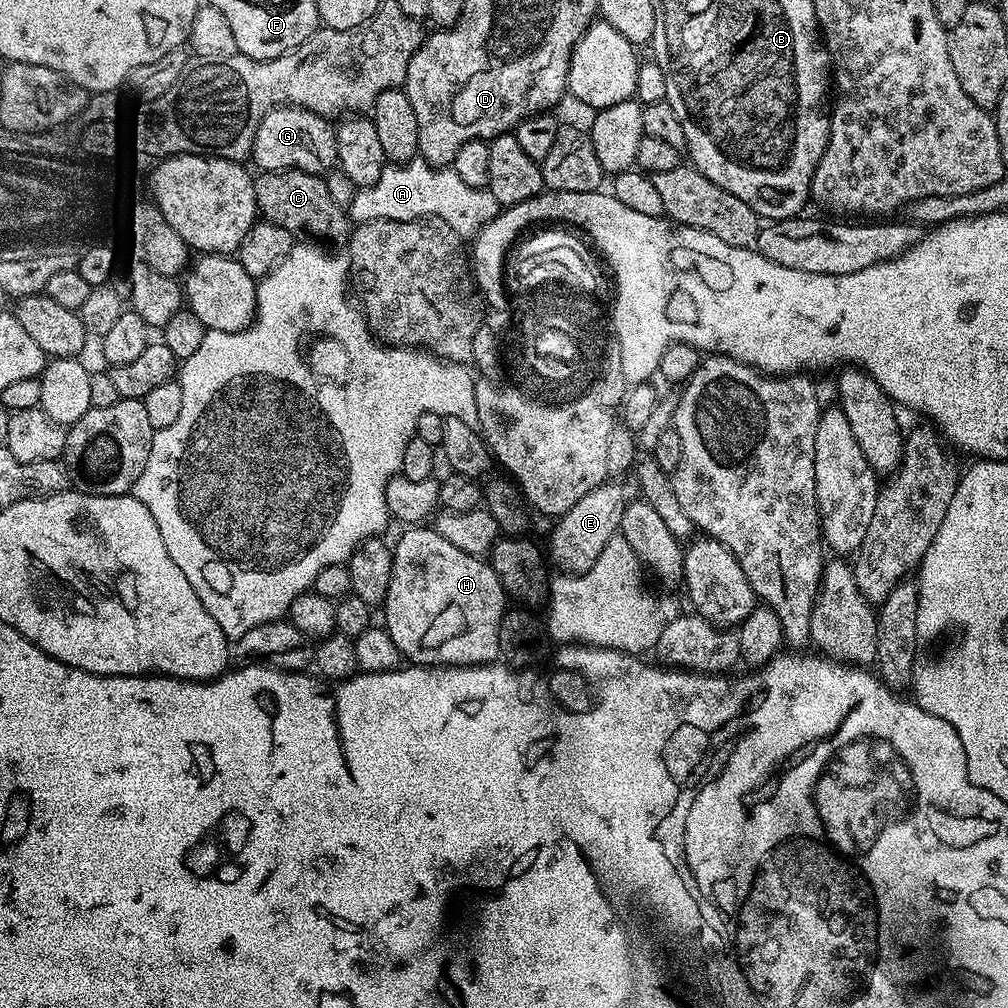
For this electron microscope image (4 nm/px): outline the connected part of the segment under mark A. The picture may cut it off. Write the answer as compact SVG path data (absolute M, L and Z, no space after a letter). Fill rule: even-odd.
M415 158L408 163L389 163L382 170L382 178L378 178L378 182L374 182L374 186L357 191L350 209L350 216L356 224L365 224L371 220L427 220L431 218L433 220L446 222L446 226L450 226L461 238L472 238L475 237L476 233L479 232L481 228L485 228L501 210L502 205L498 202L498 198L494 198L494 194L490 194L487 187L475 188L474 186L466 186L466 182L462 182L462 178L458 178L458 174L452 171L451 167L445 166L441 169L433 168L432 165L427 164L425 160Z

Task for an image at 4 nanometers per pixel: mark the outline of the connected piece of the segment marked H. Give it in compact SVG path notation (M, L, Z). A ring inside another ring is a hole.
M408 526L403 529L404 533L401 534L397 540L394 540L394 547L392 549L392 573L390 574L390 590L386 590L386 598L384 599L384 603L382 605L382 611L384 611L384 620L382 620L383 628L388 631L390 634L390 638L394 638L394 646L398 646L398 650L400 651L401 657L405 661L415 662L420 666L467 666L469 664L491 664L493 661L500 656L500 623L502 622L502 618L504 617L504 613L506 611L506 603L504 604L504 600L506 601L506 593L504 591L504 587L502 586L502 582L498 578L498 574L495 570L493 570L491 563L487 559L481 558L479 556L471 556L470 554L466 554L466 550L458 550L458 546L454 546L451 542L446 542L446 538L442 538L442 534L438 534L436 532L435 527L432 526Z

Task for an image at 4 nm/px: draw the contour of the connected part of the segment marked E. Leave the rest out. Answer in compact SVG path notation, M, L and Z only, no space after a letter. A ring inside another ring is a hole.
M625 474L612 476L594 490L590 490L590 494L578 498L576 505L570 506L570 510L566 510L566 514L562 514L555 521L556 526L548 540L548 548L546 544L551 563L556 563L561 573L582 573L590 570L598 560L600 552L610 542L610 538L619 533L622 513L626 511L626 506L640 495L636 476Z

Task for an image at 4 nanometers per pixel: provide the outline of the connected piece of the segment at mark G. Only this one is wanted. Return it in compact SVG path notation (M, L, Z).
M271 108L254 134L250 160L257 164L260 172L287 172L289 168L296 168L315 176L327 174L337 167L336 129L325 117L305 108Z

